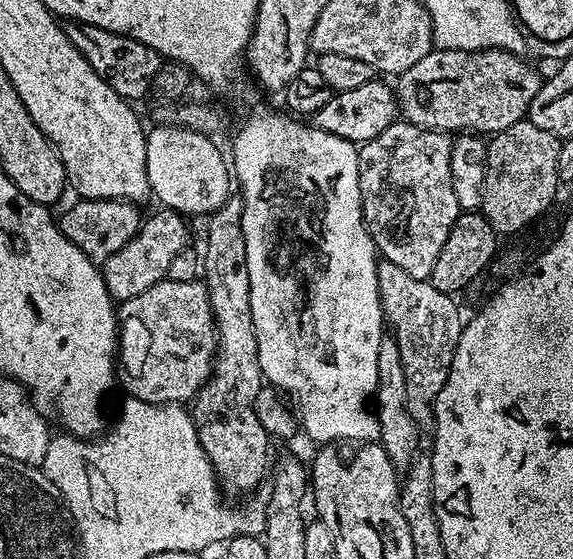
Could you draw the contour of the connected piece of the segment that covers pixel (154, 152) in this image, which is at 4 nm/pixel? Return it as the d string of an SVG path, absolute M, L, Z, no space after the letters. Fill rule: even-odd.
M157 124L147 134L149 143L149 188L152 197L161 201L162 207L175 210L182 216L202 214L208 216L215 213L231 196L231 170L227 165L227 158L221 155L214 139L207 134L200 134L194 130L187 130L184 126L172 124Z

